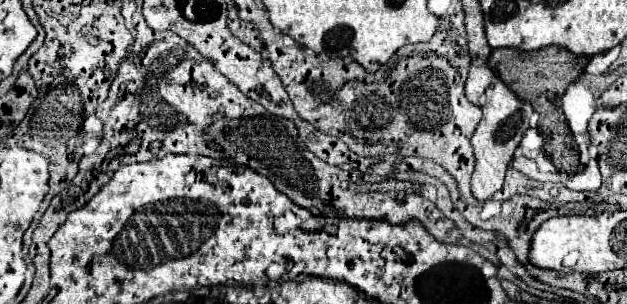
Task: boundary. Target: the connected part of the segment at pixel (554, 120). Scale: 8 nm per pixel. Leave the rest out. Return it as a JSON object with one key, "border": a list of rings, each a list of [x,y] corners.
{"border":[[[550,46],[534,52],[516,48],[494,48],[488,60],[490,66],[496,70],[498,78],[502,82],[508,82],[510,90],[516,92],[524,102],[530,102],[534,110],[540,114],[540,132],[544,134],[544,150],[558,172],[578,170],[576,166],[580,160],[580,152],[574,144],[574,136],[564,118],[562,94],[566,92],[568,84],[572,84],[584,72],[588,60],[590,60],[588,56],[576,56],[560,46]]]}

